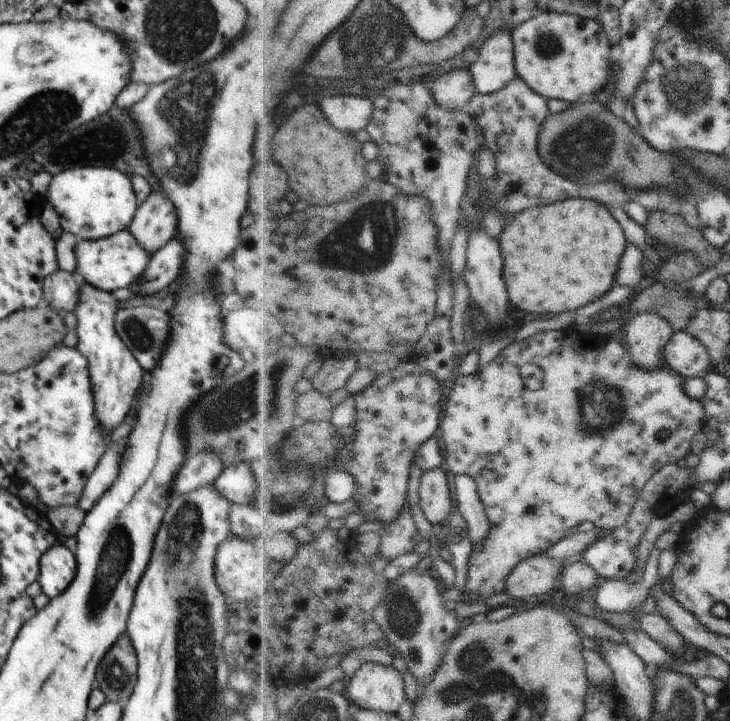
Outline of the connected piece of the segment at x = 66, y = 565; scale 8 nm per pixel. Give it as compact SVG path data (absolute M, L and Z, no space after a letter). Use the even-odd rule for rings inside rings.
M59 543L40 558L37 582L40 584L41 592L53 599L70 585L75 573L75 554Z

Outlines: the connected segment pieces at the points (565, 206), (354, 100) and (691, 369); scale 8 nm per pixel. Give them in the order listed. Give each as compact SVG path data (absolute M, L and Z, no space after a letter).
M572 198L523 211L500 235L511 302L527 314L580 310L616 285L629 239L612 210L597 199Z
M337 96L325 98L321 106L337 130L360 134L367 130L375 116L375 102L366 96Z
M676 333L666 348L668 367L686 376L688 379L701 377L713 370L708 349L692 333Z

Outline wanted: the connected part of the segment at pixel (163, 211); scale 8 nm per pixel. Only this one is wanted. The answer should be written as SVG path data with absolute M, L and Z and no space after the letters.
M154 192L137 207L129 232L150 254L161 250L176 234L176 208L164 192Z

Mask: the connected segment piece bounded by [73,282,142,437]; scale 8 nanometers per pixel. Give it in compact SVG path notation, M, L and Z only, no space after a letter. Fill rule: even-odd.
M86 282L79 287L77 304L73 311L78 321L75 330L78 335L78 344L75 348L88 362L96 417L107 437L128 415L134 398L137 398L136 392L142 384L142 368L115 330L115 319L119 310L119 301L112 293Z

